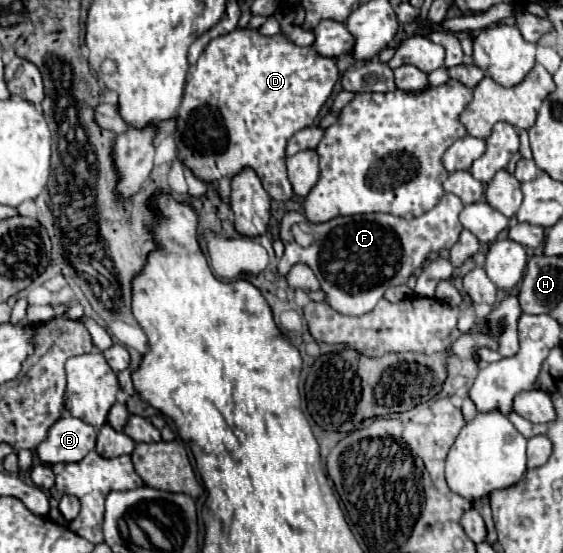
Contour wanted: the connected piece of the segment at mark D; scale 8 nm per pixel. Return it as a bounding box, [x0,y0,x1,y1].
[175,29,339,201]

